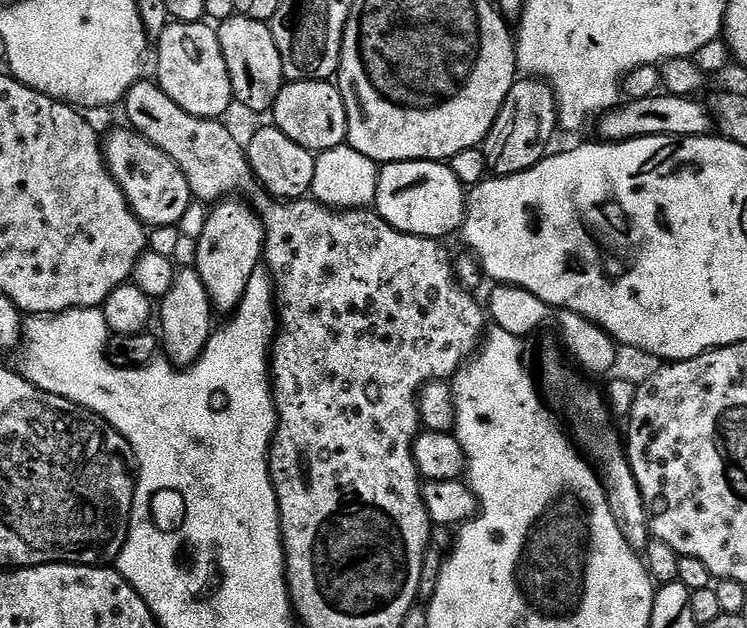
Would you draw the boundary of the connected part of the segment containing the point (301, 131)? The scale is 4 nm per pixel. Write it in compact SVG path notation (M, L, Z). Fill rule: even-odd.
M294 80L285 83L270 116L271 119L276 119L273 120L275 127L280 128L286 138L294 138L298 146L310 150L313 154L341 147L348 138L346 102L339 87L326 80Z

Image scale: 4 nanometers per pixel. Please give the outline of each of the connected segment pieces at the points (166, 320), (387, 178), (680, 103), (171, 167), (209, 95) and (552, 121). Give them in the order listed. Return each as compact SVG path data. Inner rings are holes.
M181 267L174 278L174 286L170 286L170 290L158 301L158 340L169 364L176 368L189 368L200 357L214 331L212 316L212 299L210 294L206 294L206 286L202 286L202 278L195 267Z
M411 160L410 162L381 165L378 174L374 208L377 215L392 228L411 236L442 240L445 239L444 236L454 231L457 233L463 227L467 195L464 185L454 176L451 165L443 161Z
M657 94L641 100L628 100L599 117L599 139L604 142L633 140L639 136L707 136L713 131L712 113L699 99Z
M123 126L117 132L105 135L102 140L104 164L108 173L116 179L118 186L129 207L149 229L170 228L179 225L189 215L194 204L190 186L186 182L186 174L178 170L178 166L158 146L150 143L145 136Z
M168 22L160 32L160 45L156 48L156 76L160 89L171 100L178 102L182 110L201 116L203 120L223 117L223 112L233 107L234 97L230 74L226 70L226 58L222 58L222 46L211 23Z
M540 78L517 79L482 145L489 175L513 176L532 168L540 156L539 144L546 143L558 127L559 109L551 85Z

